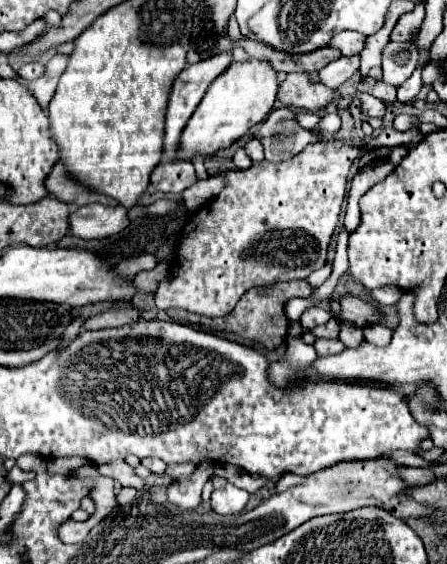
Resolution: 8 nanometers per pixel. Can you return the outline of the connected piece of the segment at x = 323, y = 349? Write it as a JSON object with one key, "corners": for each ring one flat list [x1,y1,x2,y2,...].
{"corners":[[317,338,315,342,315,350,317,356,331,356,331,354,339,354,341,352,341,340,337,338]]}

